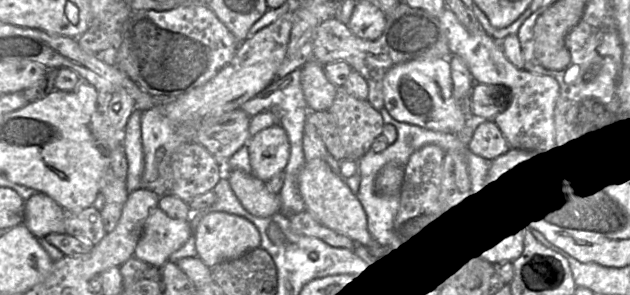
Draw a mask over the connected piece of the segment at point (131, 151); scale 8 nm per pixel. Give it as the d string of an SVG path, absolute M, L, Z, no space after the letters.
M134 110L123 132L123 147L128 162L126 178L128 193L141 188L141 176L144 169L144 155L141 131L141 110Z

